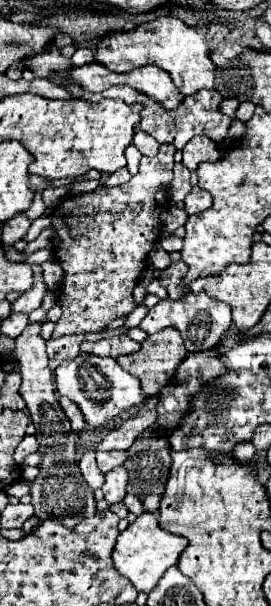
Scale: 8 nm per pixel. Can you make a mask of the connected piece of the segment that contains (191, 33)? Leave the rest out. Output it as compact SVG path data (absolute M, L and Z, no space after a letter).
M159 16L135 30L105 36L97 46L95 60L111 72L131 72L135 68L155 64L171 74L175 88L183 96L197 94L201 88L215 88L215 64L211 60L209 44L199 32L185 26L175 16Z

